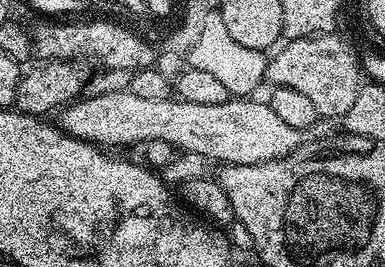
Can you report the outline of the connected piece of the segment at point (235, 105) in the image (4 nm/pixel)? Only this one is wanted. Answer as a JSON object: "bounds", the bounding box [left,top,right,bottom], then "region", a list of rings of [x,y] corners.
{"bounds":[60,88,303,164],"region":[[[128,88],[110,90],[107,94],[94,94],[91,98],[79,97],[61,111],[60,125],[65,134],[85,142],[93,142],[99,148],[110,146],[134,146],[137,142],[163,142],[166,146],[188,154],[199,154],[209,158],[211,163],[225,164],[264,164],[268,160],[280,160],[301,146],[303,131],[284,124],[284,120],[272,112],[269,101],[253,102],[250,96],[231,96],[224,104],[188,104],[177,96],[164,100],[143,100]]]}

